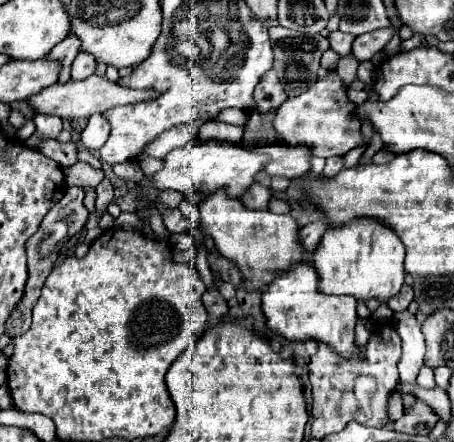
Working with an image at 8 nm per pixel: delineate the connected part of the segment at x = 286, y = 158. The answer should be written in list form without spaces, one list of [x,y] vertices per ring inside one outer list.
[[[264,145],[256,147],[256,151],[266,153],[270,161],[264,165],[264,171],[270,177],[288,177],[288,179],[298,179],[304,177],[310,171],[310,149],[298,149],[298,147],[288,147],[288,145]]]

